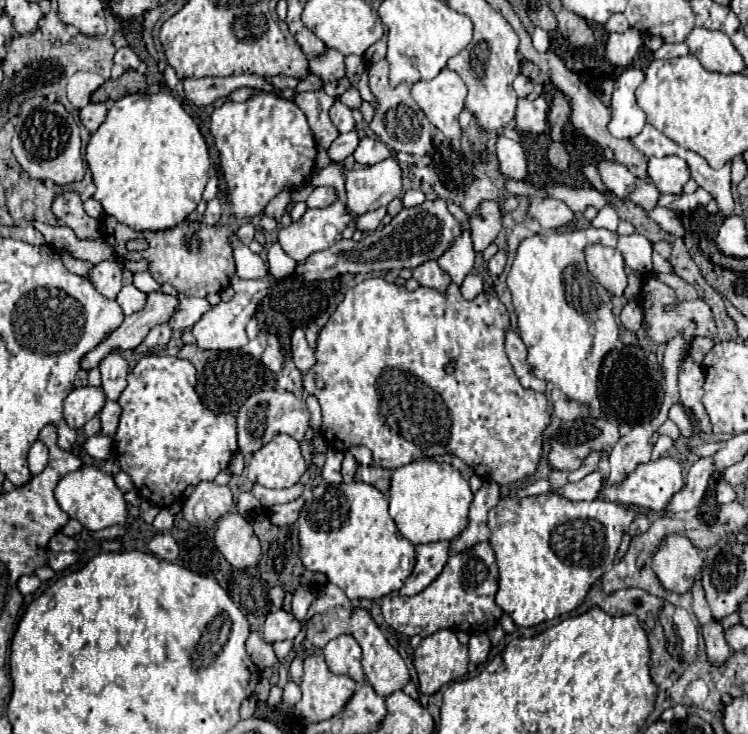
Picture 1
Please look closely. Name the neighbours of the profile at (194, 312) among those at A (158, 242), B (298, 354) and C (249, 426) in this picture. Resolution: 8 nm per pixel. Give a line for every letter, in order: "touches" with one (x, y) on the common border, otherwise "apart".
A: touches (192, 296)
B: apart
C: apart

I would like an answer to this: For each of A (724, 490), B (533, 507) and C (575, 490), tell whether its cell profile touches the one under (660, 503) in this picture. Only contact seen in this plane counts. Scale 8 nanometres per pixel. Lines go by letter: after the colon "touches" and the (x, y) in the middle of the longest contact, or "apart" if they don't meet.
A: apart
B: touches (626, 504)
C: touches (601, 488)

